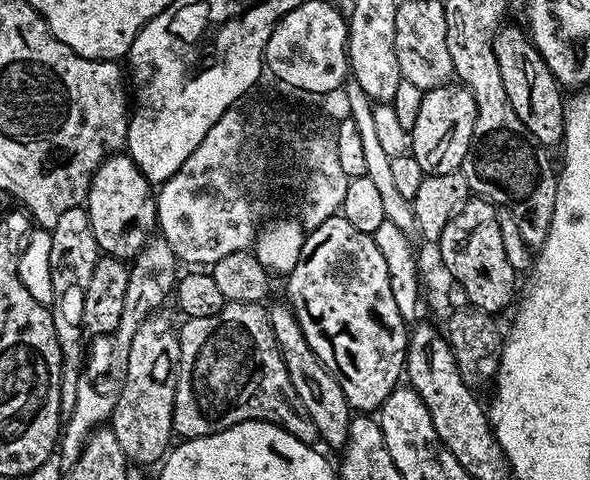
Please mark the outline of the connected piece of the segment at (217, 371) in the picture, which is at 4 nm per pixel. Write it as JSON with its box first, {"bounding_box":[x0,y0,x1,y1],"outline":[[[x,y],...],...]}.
{"bounding_box":[173,303,318,445],"outline":[[[226,303],[219,315],[190,317],[179,325],[179,363],[177,364],[177,386],[173,404],[173,431],[178,438],[188,439],[215,435],[227,427],[235,427],[244,421],[272,421],[284,423],[283,428],[295,439],[313,445],[318,440],[315,423],[307,419],[285,420],[289,417],[289,401],[294,400],[291,379],[285,370],[275,335],[271,331],[269,314],[260,304]]]}

